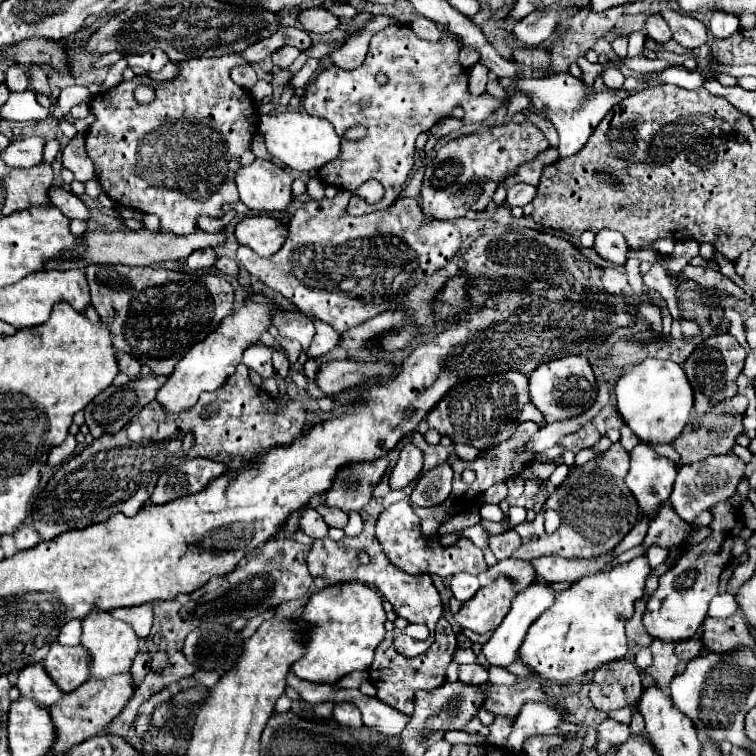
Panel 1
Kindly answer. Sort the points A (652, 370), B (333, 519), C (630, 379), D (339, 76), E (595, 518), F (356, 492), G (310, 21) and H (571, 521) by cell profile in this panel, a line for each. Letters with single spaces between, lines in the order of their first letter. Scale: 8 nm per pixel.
A C
B
D
E H
F
G

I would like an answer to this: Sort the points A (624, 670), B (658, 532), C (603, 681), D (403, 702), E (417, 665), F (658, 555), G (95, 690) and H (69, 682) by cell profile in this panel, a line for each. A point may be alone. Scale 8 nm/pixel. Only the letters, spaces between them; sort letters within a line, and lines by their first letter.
A C
B
D E
F
G
H

